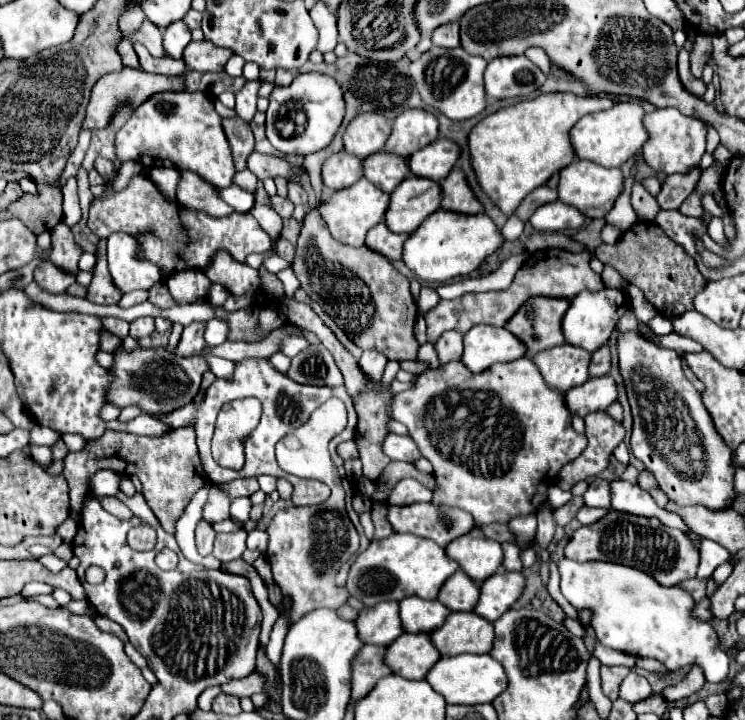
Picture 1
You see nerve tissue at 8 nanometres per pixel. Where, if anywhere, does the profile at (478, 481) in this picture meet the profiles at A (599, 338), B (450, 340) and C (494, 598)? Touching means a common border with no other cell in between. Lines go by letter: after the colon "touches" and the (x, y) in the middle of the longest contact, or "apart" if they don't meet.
A: apart
B: touches (450, 362)
C: apart

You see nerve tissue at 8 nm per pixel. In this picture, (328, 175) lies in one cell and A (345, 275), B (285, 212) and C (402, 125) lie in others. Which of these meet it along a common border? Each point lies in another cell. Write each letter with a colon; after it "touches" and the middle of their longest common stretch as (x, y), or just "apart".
A: apart
B: apart
C: apart

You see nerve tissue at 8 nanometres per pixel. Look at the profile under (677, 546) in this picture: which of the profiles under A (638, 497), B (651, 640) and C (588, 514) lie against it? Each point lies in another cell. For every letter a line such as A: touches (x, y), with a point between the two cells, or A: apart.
A: touches (650, 516)
B: touches (625, 566)
C: touches (596, 520)

